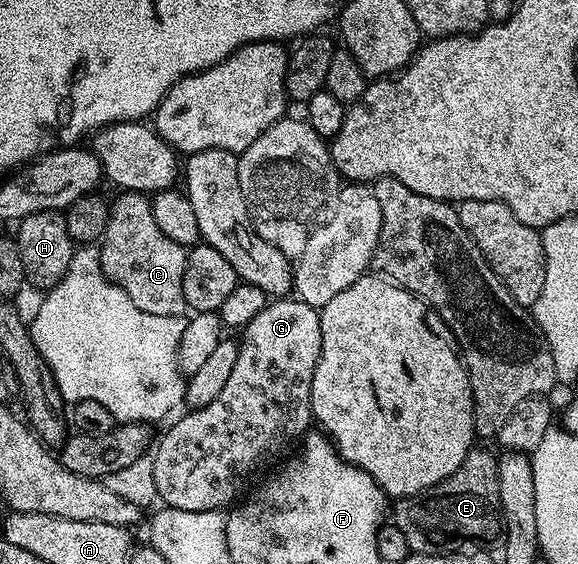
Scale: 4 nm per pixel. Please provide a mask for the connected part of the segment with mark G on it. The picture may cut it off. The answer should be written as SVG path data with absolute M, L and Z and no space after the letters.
M276 298L258 314L254 314L254 318L250 318L250 322L244 325L242 329L242 335L244 335L244 341L242 339L239 341L238 358L234 362L234 370L230 370L230 379L227 380L226 386L222 386L222 394L218 394L218 398L214 402L210 402L210 406L185 411L185 416L161 440L159 437L158 443L155 445L154 453L156 452L156 456L151 457L151 462L154 466L154 486L156 487L157 497L161 501L164 500L163 503L169 508L177 508L178 510L214 510L215 512L227 509L237 499L237 497L235 498L236 492L242 491L244 483L259 470L260 463L264 459L278 459L277 461L279 461L285 455L283 452L292 443L295 445L309 431L310 425L313 423L310 390L312 389L316 363L322 350L322 326L320 325L319 311L299 298Z

